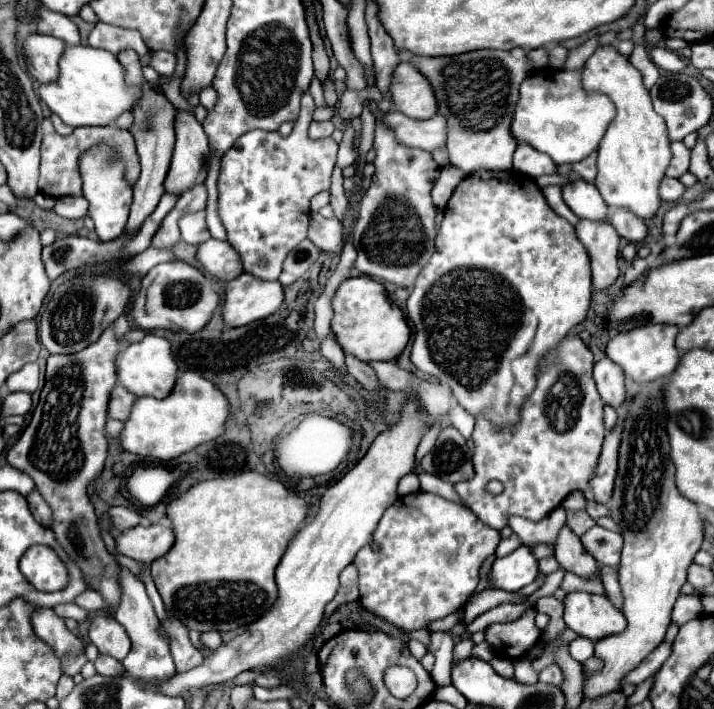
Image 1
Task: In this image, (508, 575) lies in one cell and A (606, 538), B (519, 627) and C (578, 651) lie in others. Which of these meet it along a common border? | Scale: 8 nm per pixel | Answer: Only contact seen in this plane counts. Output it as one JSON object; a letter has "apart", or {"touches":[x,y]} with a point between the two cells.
{"A":"apart","B":"apart","C":"apart"}

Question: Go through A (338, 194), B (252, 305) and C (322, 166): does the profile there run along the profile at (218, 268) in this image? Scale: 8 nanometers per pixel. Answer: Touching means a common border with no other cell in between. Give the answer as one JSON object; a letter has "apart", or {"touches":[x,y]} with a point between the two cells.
{"A":"apart","B":{"touches":[234,278]},"C":{"touches":[238,254]}}

